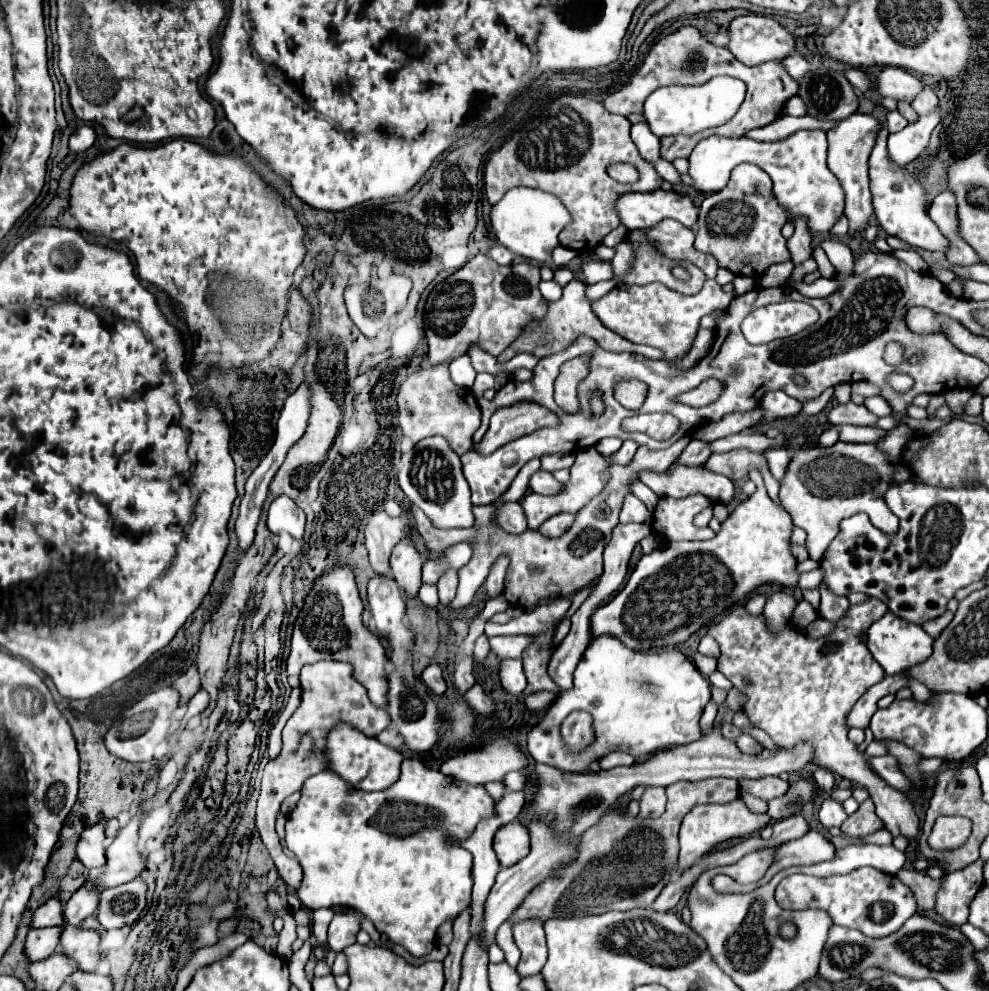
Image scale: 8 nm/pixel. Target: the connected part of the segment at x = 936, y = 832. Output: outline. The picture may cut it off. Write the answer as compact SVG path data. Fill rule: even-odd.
M941 816L933 826L929 846L933 850L955 850L963 846L969 836L971 836L971 820L963 816Z

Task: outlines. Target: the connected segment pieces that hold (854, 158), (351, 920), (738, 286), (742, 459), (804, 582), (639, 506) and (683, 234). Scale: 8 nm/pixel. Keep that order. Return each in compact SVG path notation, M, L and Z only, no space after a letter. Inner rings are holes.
M859 114L841 120L829 134L829 148L827 148L827 166L839 178L845 190L845 216L849 220L849 234L857 236L873 222L873 206L871 206L871 192L869 192L869 174L867 174L867 160L875 146L877 134L881 130L881 122L871 114Z
M335 914L329 926L329 948L335 952L343 952L349 944L355 944L359 932L359 920L355 916Z
M737 276L735 280L733 280L733 292L739 296L739 294L745 294L745 292L749 292L749 290L753 290L755 288L755 280L751 280L751 278L745 278L745 276Z
M737 448L723 454L711 454L709 460L703 464L703 468L707 468L709 472L729 476L731 480L741 480L747 478L749 474L749 460L751 460L751 450Z
M821 568L802 573L801 578L799 578L799 588L803 588L803 590L819 588L821 580L823 580L823 570Z
M627 496L623 510L619 514L619 520L623 524L627 524L627 522L649 522L651 512L647 510L647 506L637 496Z
M663 220L655 228L647 230L647 240L667 258L671 260L687 260L693 262L697 268L705 272L707 278L715 278L717 274L717 262L703 254L697 252L693 246L693 230L687 226L675 222L675 220Z

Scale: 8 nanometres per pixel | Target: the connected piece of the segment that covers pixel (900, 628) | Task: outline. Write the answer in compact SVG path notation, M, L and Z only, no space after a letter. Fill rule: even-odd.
M887 612L867 630L867 648L873 654L873 658L883 666L885 672L903 672L905 668L919 664L921 660L931 656L933 638L921 626L905 622L897 616L891 616L891 612Z

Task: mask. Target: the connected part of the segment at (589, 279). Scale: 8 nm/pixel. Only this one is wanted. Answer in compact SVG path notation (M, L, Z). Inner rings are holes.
M588 252L582 254L585 261L581 270L587 284L595 284L599 280L611 280L613 278L613 270L609 261L593 258Z

